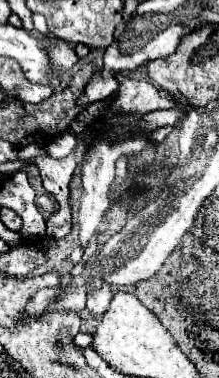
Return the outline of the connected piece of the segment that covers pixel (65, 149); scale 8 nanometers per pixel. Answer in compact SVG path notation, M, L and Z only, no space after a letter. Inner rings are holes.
M64 132L59 134L50 144L47 146L47 152L52 158L64 158L68 156L76 146L76 136L72 132Z

